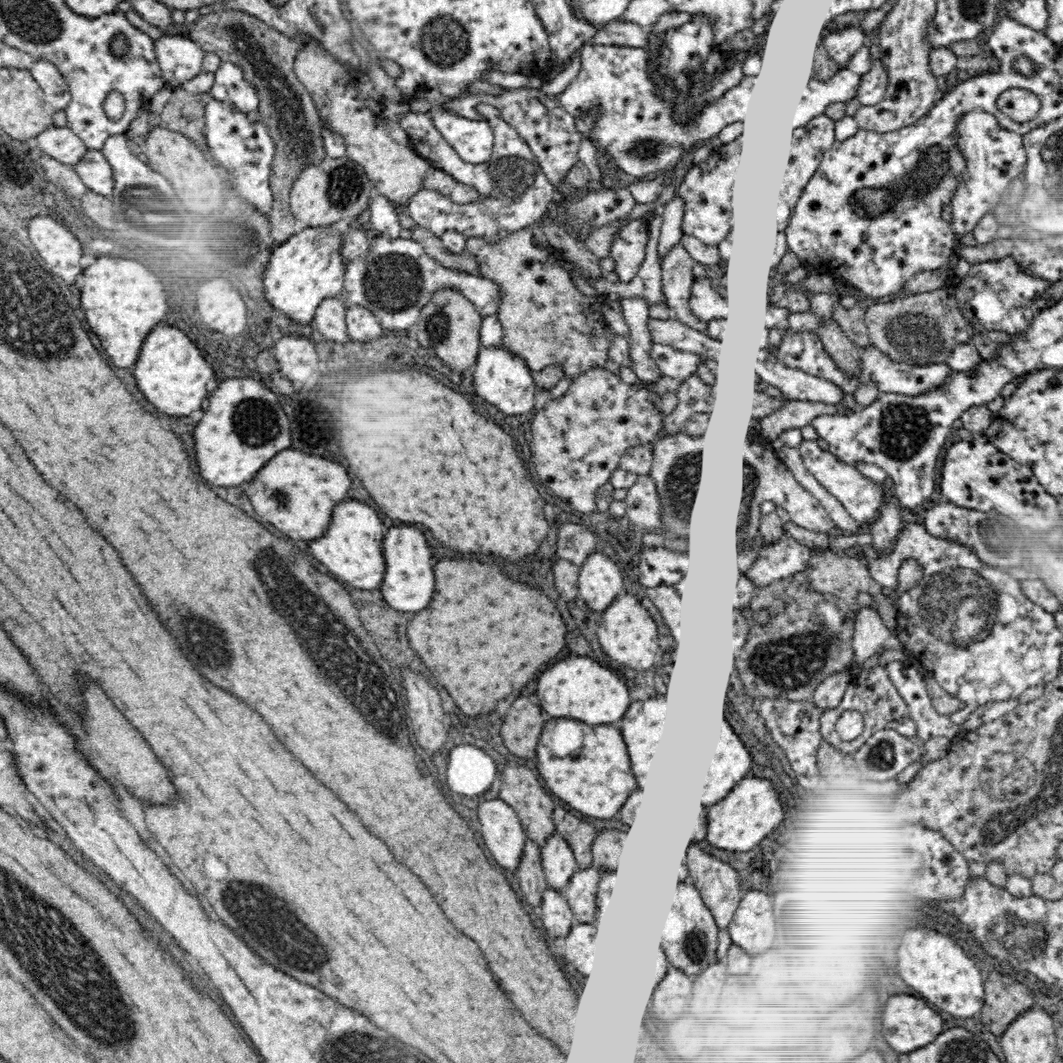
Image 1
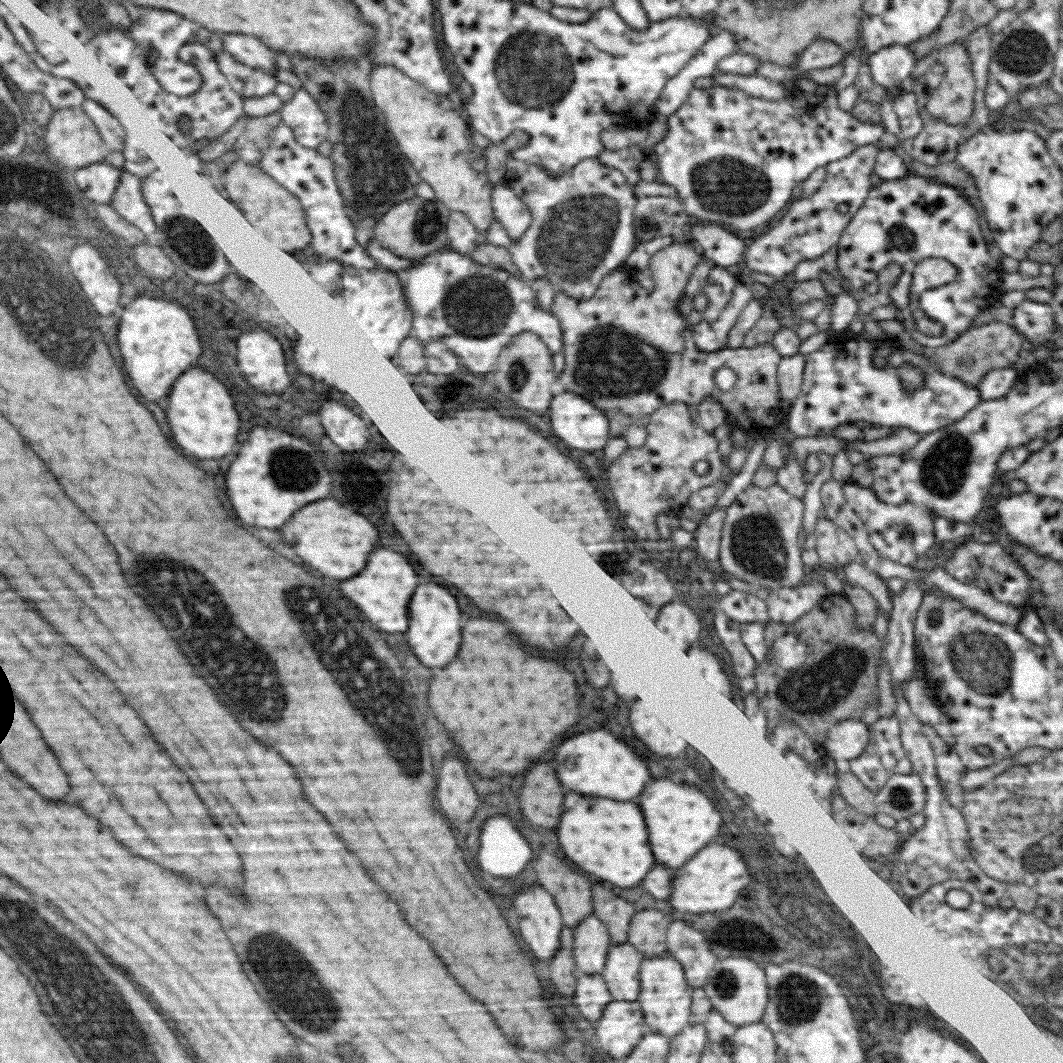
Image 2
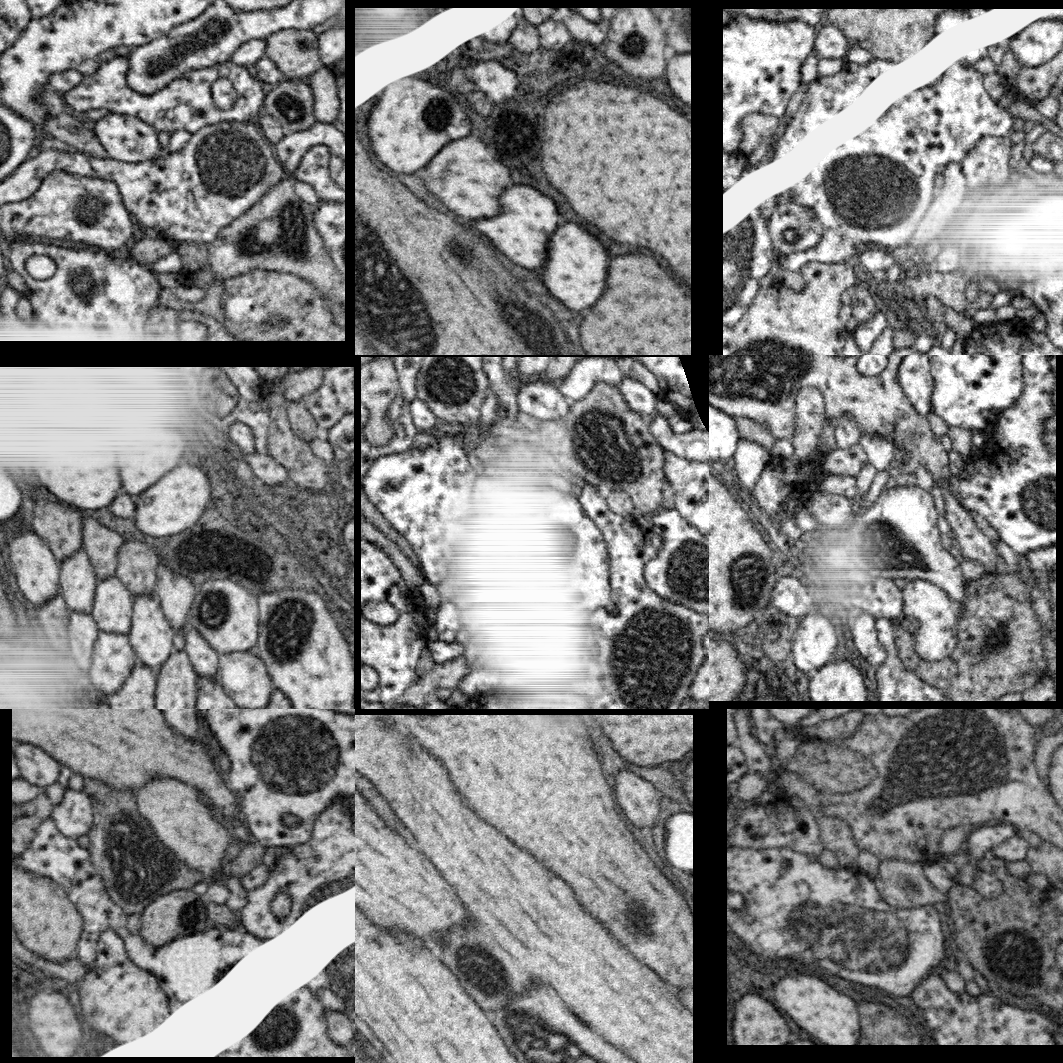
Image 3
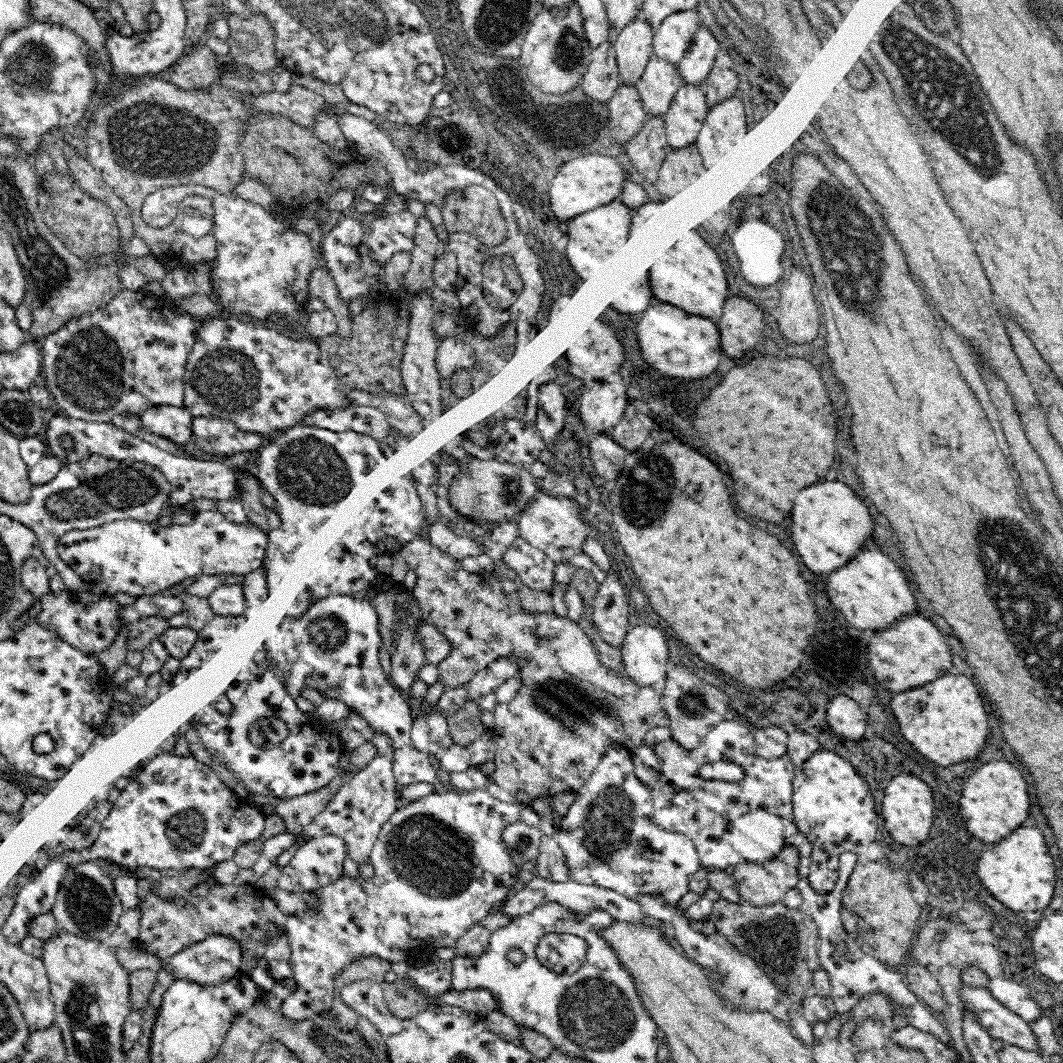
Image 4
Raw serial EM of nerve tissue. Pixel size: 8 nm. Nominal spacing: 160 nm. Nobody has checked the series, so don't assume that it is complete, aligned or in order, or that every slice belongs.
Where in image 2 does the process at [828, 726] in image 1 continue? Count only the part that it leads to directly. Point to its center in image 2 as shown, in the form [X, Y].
[886, 756]

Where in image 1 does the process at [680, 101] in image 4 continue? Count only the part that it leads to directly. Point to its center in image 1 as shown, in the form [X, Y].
[559, 863]

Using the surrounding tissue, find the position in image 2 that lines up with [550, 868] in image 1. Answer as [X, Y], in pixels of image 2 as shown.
[578, 931]

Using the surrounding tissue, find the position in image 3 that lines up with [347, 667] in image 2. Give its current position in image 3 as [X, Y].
[501, 308]

